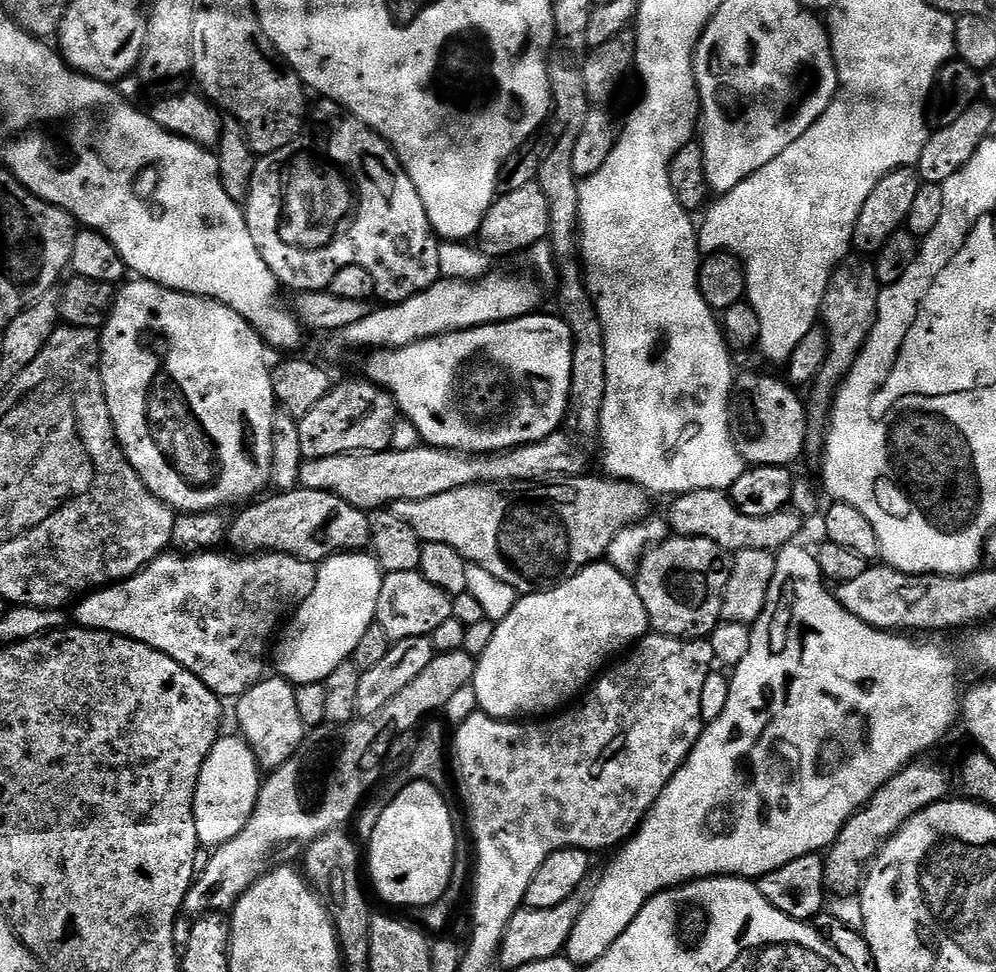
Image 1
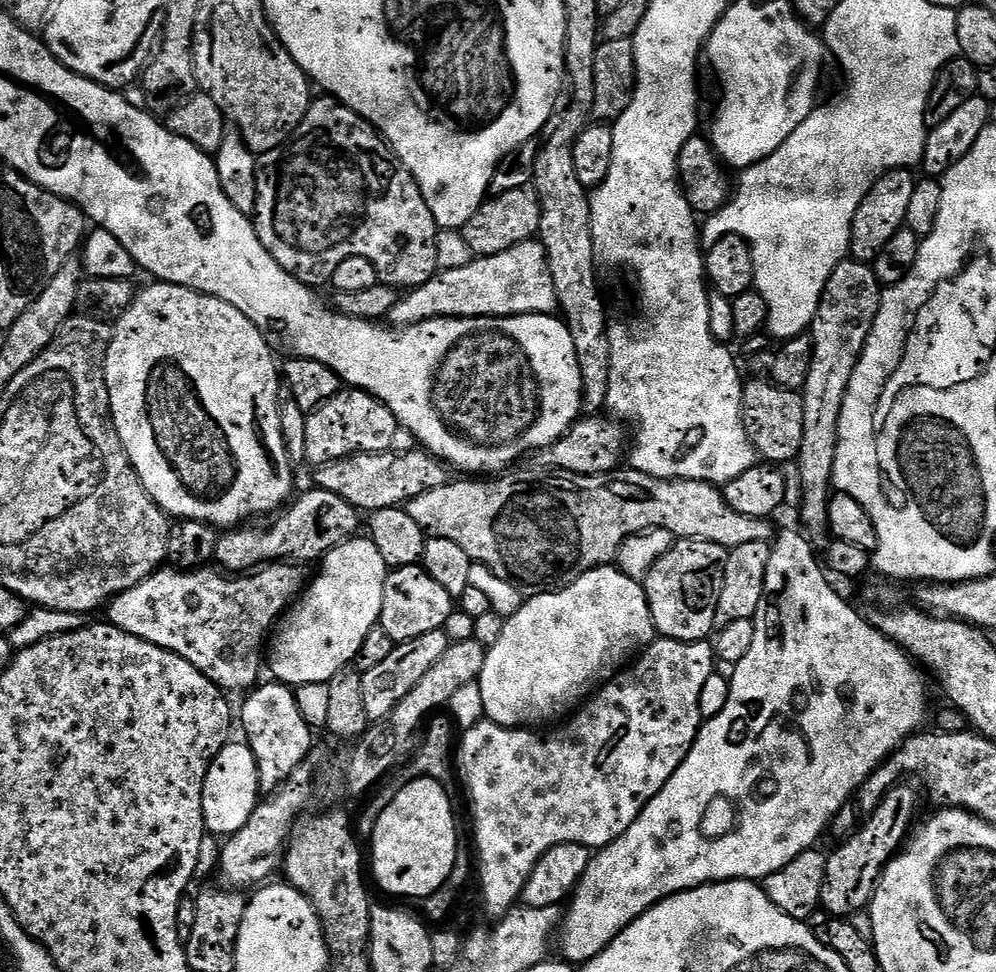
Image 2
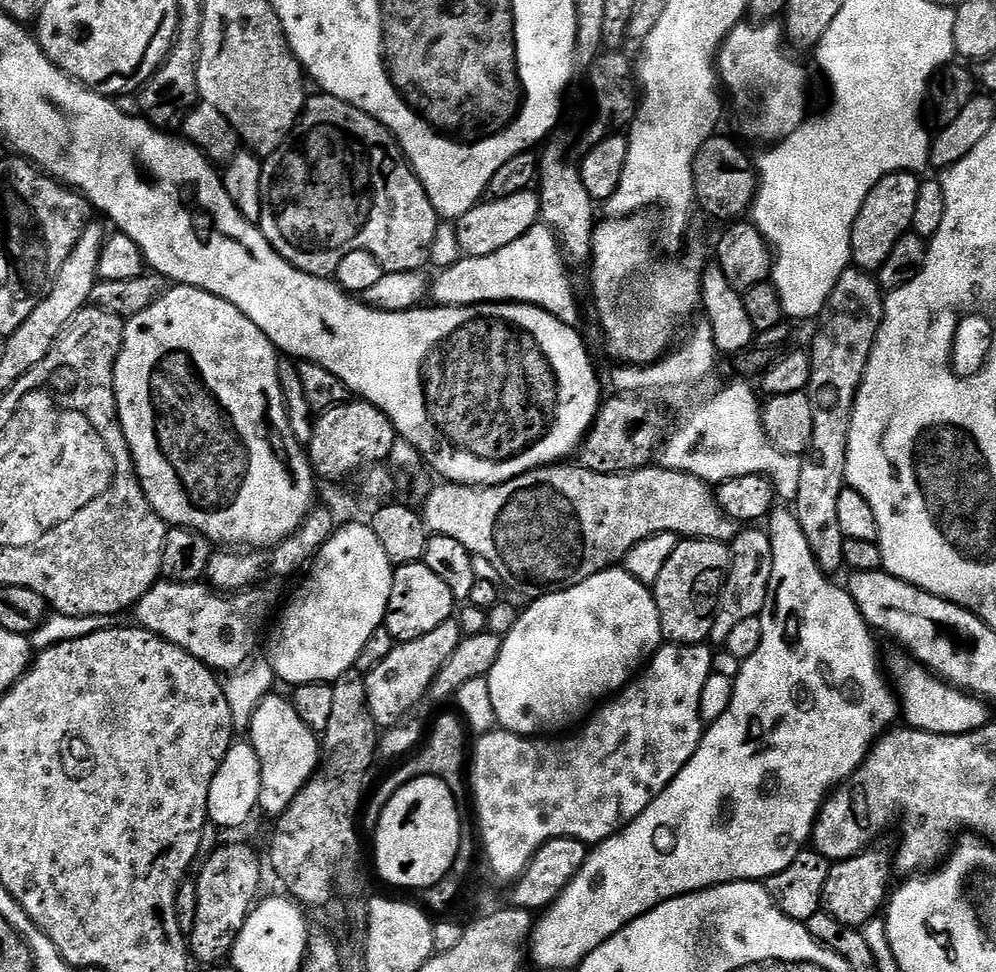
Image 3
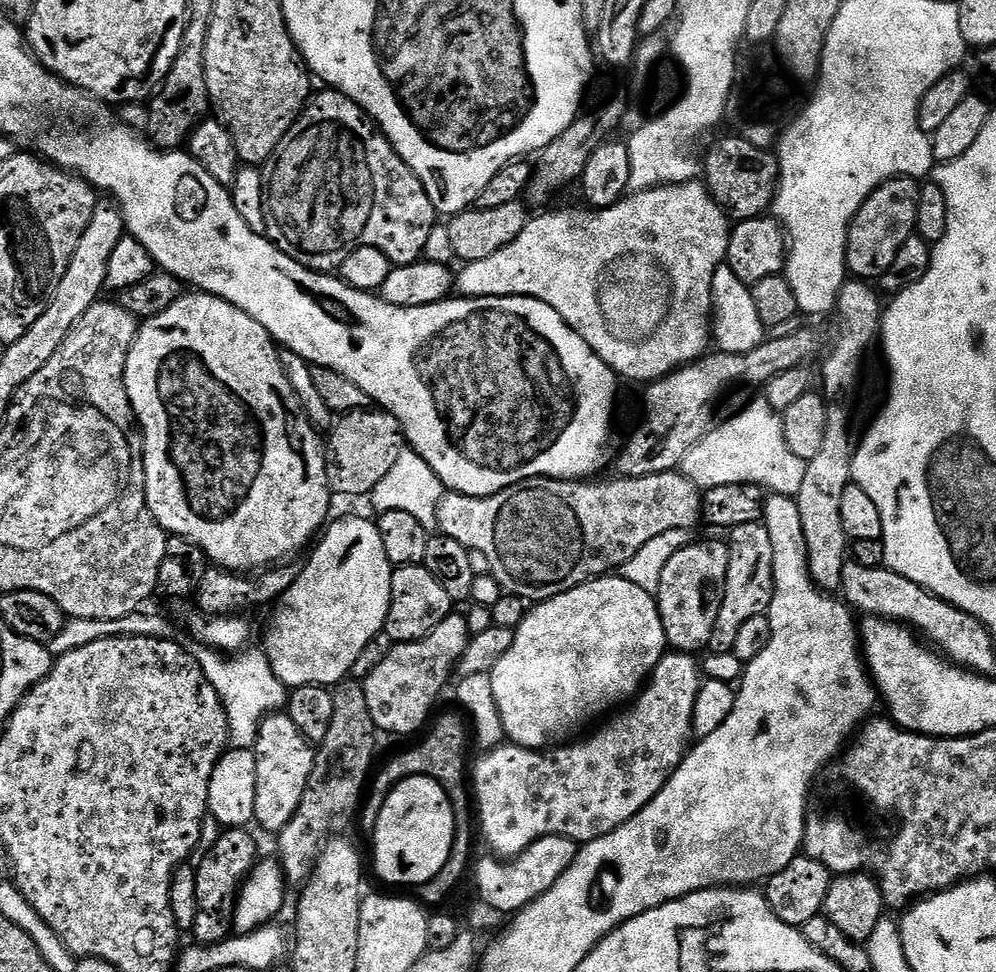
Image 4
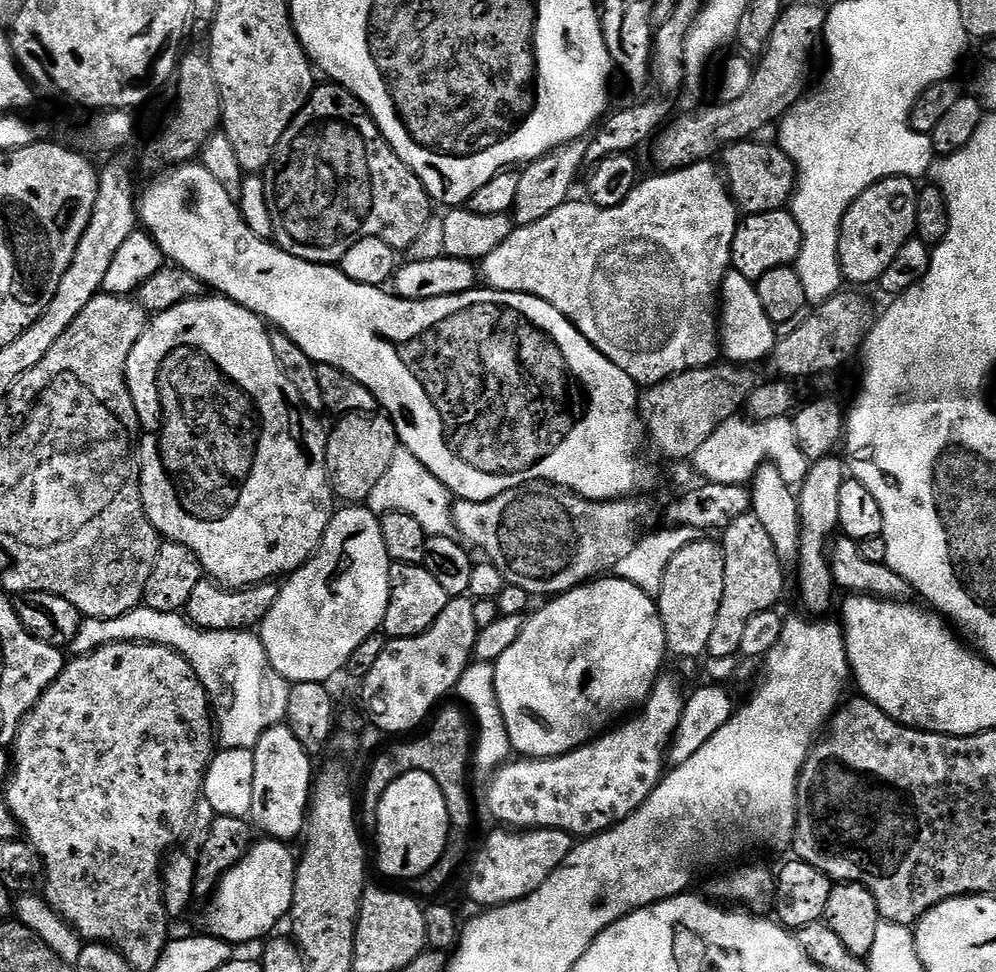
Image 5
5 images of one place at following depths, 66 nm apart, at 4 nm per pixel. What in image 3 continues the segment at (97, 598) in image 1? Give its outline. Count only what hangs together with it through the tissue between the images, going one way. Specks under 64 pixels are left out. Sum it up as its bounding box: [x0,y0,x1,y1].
[134,580,272,674]

